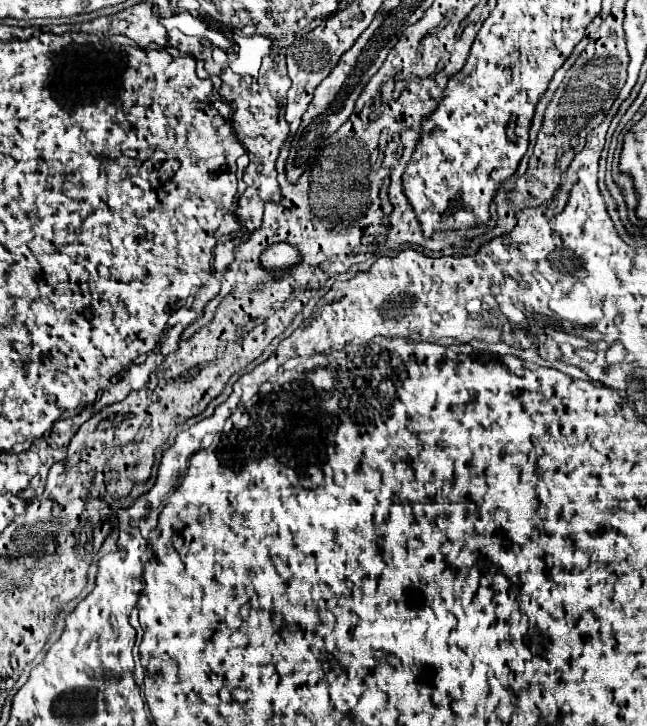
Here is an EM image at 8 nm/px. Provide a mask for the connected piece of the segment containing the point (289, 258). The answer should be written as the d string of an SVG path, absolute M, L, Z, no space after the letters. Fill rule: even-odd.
M274 244L264 252L264 256L260 260L262 260L264 268L274 270L276 274L282 274L292 264L298 262L298 252L294 252L294 248L290 248L290 244Z

